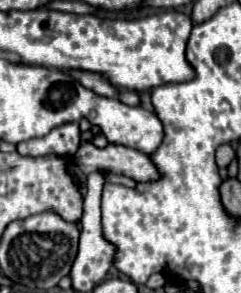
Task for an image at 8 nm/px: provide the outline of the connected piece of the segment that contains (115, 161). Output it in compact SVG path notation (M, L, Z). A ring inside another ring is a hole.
M87 143L79 147L73 161L85 175L93 171L109 171L127 175L137 183L151 183L151 179L159 179L159 169L151 163L149 155L123 145L107 145L105 149L97 149L93 143Z

